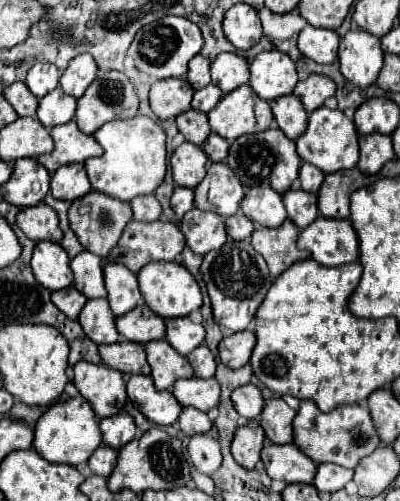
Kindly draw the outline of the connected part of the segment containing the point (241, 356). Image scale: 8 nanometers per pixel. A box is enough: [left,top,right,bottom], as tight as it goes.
[218,331,256,369]

